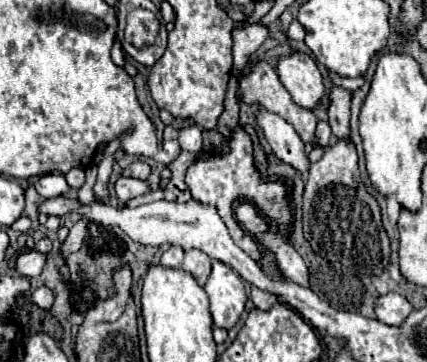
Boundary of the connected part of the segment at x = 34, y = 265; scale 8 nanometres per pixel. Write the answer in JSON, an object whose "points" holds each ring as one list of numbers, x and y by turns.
{"points":[[22,252,16,260,16,270,20,276,26,276,26,278,34,278,42,272,44,264,46,264,46,258,48,254,42,254,42,252]]}

